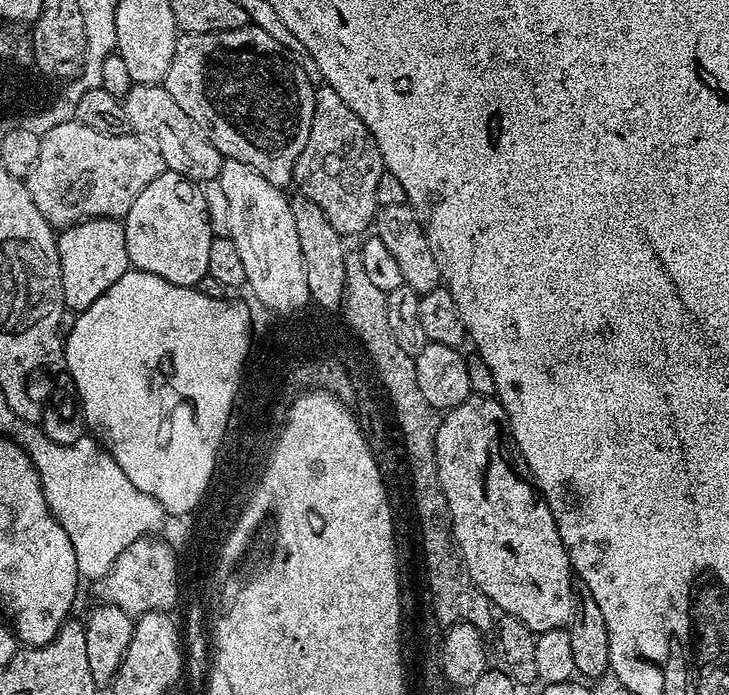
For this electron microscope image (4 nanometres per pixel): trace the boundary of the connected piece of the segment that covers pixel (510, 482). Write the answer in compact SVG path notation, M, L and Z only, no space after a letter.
M473 394L468 397L466 402L447 409L440 417L440 425L436 435L436 461L438 462L438 482L442 482L442 494L446 494L446 502L452 519L452 539L456 541L460 557L464 560L464 565L470 574L470 578L474 578L478 590L482 590L482 594L486 594L486 598L491 600L503 615L518 618L534 633L539 634L546 630L567 628L572 617L572 586L574 583L572 563L566 554L566 546L558 534L554 514L550 514L550 506L541 496L539 488L536 487L532 479L530 466L526 466L526 458L522 458L522 454L514 442L508 415L501 406L500 401L490 396Z

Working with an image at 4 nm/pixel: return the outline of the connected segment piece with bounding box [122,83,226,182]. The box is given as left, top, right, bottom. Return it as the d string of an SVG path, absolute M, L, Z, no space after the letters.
M163 83L133 84L131 90L122 97L122 103L131 131L143 136L160 151L167 171L177 172L197 182L219 177L226 158L214 146L214 142L210 142L208 134L198 127L194 118L190 118L190 114L186 114L186 110L182 110L174 98L170 98Z

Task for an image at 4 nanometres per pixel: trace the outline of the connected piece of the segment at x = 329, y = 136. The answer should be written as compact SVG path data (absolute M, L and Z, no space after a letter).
M317 87L310 138L306 138L302 154L298 154L292 175L295 187L300 187L297 188L299 195L317 204L341 236L351 238L373 227L378 207L378 178L382 178L384 171L384 159L376 139L362 118L342 102L333 88Z

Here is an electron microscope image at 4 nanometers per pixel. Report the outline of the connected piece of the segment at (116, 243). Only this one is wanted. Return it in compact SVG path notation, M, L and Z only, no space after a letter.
M99 216L96 220L82 220L79 224L70 224L57 235L56 245L60 255L60 267L64 269L64 298L70 302L76 313L85 312L110 286L122 278L122 274L130 271L128 255L126 254L126 234L123 223L119 219Z

